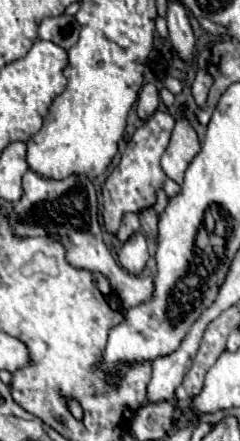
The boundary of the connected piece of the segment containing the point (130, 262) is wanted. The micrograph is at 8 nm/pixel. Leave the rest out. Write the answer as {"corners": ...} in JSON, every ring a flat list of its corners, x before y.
{"corners":[[136,232,134,236,130,236,128,242,122,246,122,250,120,250,120,254,118,254,120,266,122,266,126,272,134,274,134,276,138,276,138,274,144,270,148,258,150,258,148,240,146,240,146,236,144,236,142,232]]}

